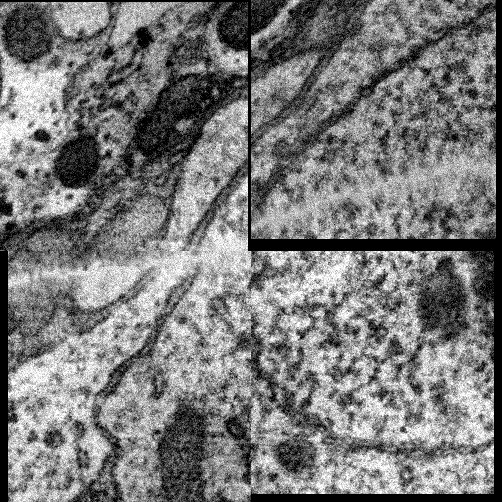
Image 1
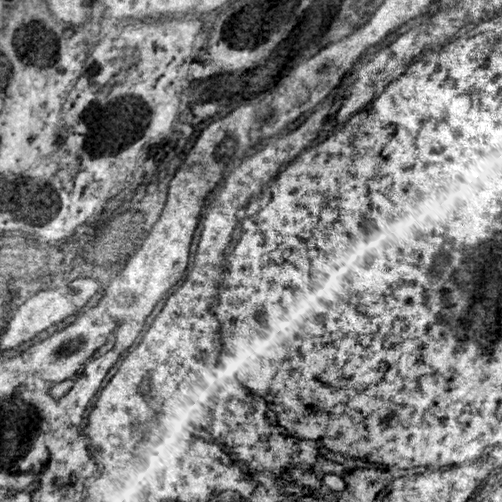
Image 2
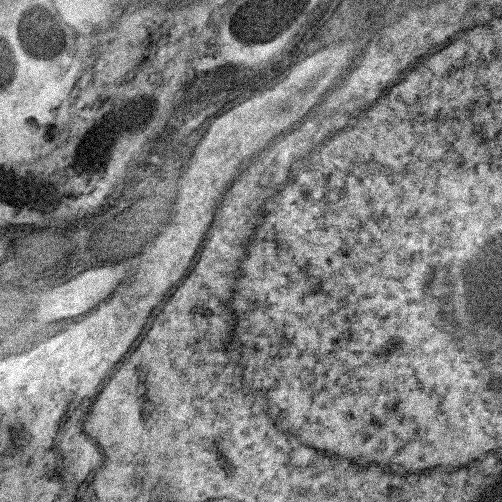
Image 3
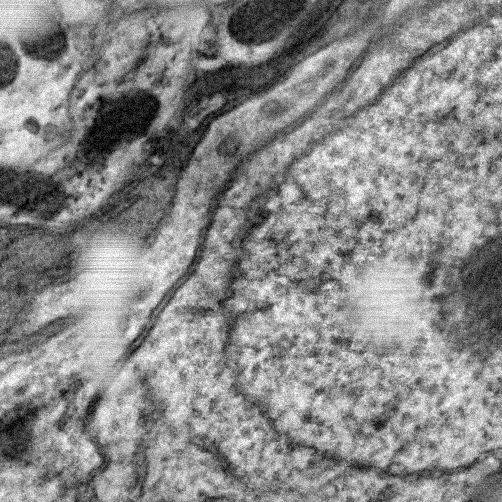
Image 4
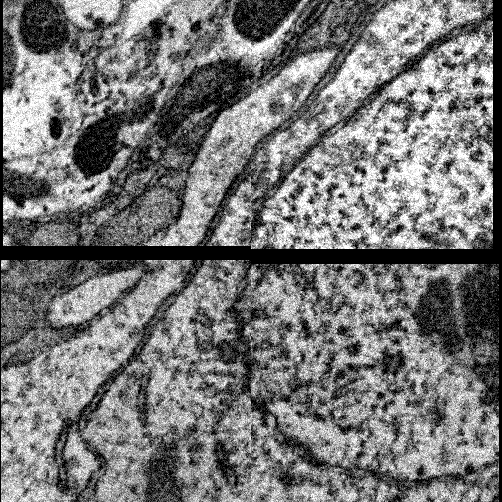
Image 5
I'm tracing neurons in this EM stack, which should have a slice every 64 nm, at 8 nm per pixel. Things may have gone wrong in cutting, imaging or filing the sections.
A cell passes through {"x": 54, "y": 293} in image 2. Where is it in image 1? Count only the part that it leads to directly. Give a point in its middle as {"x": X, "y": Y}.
{"x": 102, "y": 289}

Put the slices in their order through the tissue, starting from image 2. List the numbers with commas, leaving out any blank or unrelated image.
2, 4, 3, 5, 1

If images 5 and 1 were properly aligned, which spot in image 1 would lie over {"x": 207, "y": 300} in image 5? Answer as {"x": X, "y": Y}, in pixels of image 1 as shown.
{"x": 223, "y": 288}

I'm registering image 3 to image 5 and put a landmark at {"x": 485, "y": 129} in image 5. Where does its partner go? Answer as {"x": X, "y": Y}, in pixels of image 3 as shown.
{"x": 494, "y": 132}

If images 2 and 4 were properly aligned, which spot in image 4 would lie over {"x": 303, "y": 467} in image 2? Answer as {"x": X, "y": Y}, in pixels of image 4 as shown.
{"x": 296, "y": 473}

